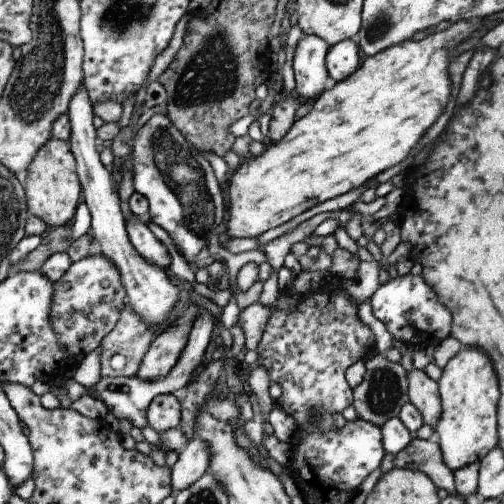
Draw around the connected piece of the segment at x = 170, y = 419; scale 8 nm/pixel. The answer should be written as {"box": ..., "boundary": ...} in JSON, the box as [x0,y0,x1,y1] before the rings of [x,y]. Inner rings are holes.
{"box":[147,393,180,433],"boundary":[[[174,393],[158,395],[147,408],[147,424],[159,433],[179,428],[180,403]]]}

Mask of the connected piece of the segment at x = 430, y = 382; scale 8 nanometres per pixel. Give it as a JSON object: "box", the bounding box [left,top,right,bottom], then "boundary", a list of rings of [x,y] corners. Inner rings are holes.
{"box":[407,369,441,428],"boundary":[[[412,369],[407,372],[409,380],[409,402],[423,416],[425,424],[434,428],[441,413],[441,396],[439,384],[422,369]]]}

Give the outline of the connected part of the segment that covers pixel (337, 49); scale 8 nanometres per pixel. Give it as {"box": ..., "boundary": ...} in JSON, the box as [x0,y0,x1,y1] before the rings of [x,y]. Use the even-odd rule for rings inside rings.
{"box":[325,39,360,82],"boundary":[[[348,39],[329,47],[325,65],[336,82],[346,80],[360,66],[360,46]]]}

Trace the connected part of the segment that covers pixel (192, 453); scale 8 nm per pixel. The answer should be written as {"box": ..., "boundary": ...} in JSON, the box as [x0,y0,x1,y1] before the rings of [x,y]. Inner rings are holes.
{"box":[171,436,210,492],"boundary":[[[195,436],[184,446],[184,450],[179,453],[178,460],[171,467],[171,490],[180,492],[192,486],[209,468],[210,449],[204,440]]]}

